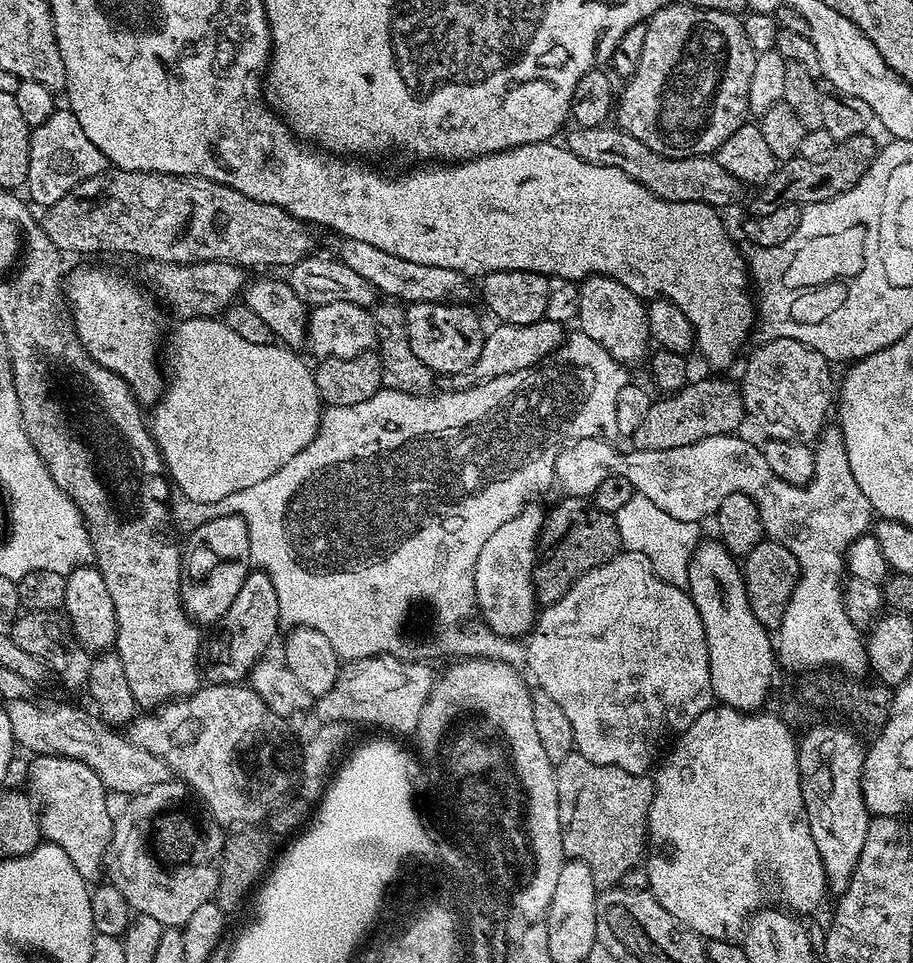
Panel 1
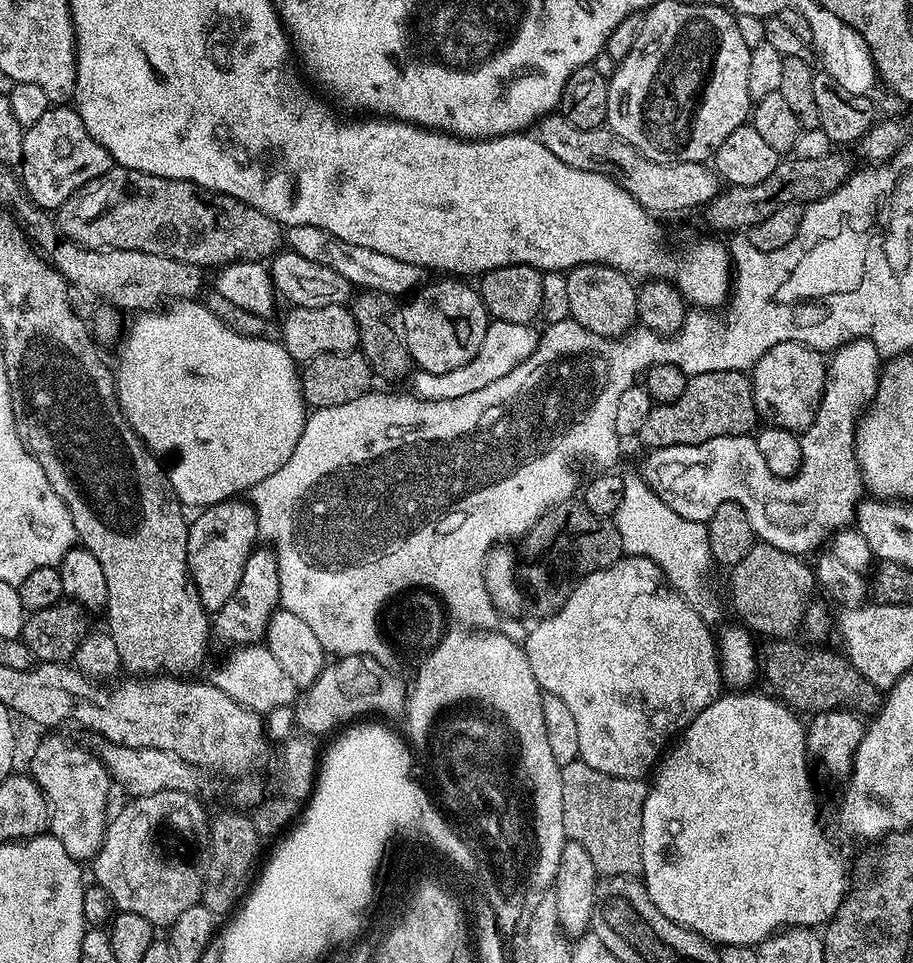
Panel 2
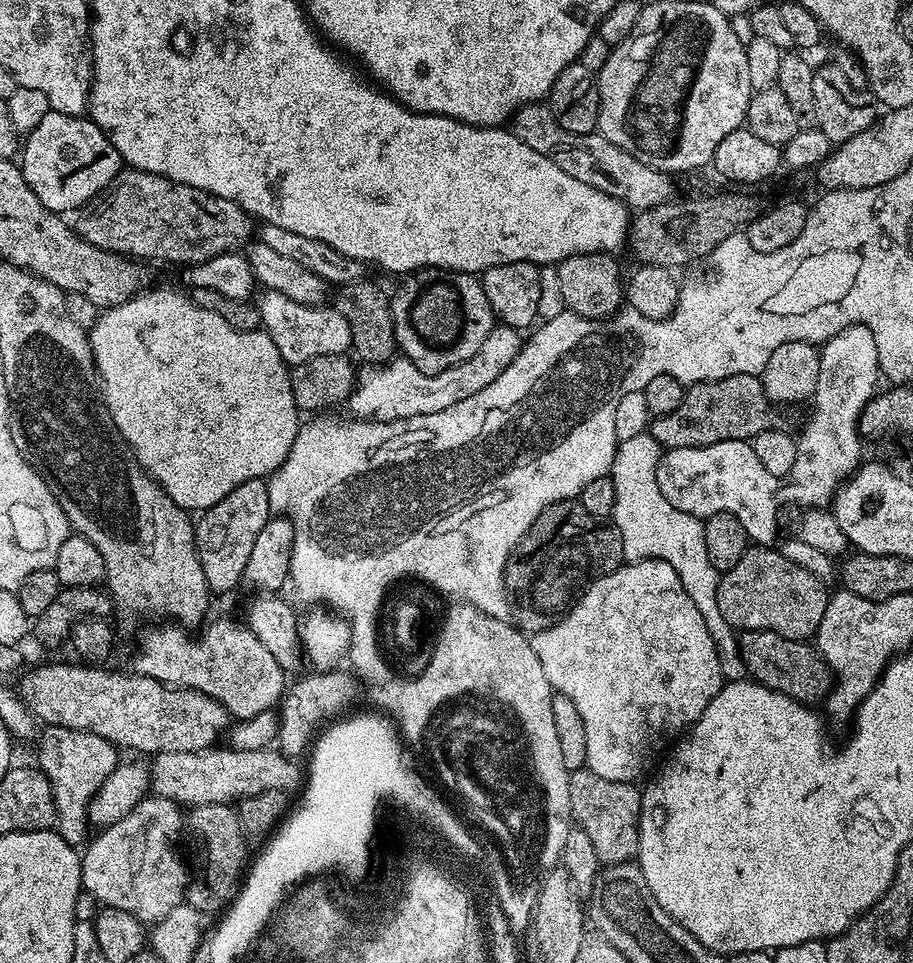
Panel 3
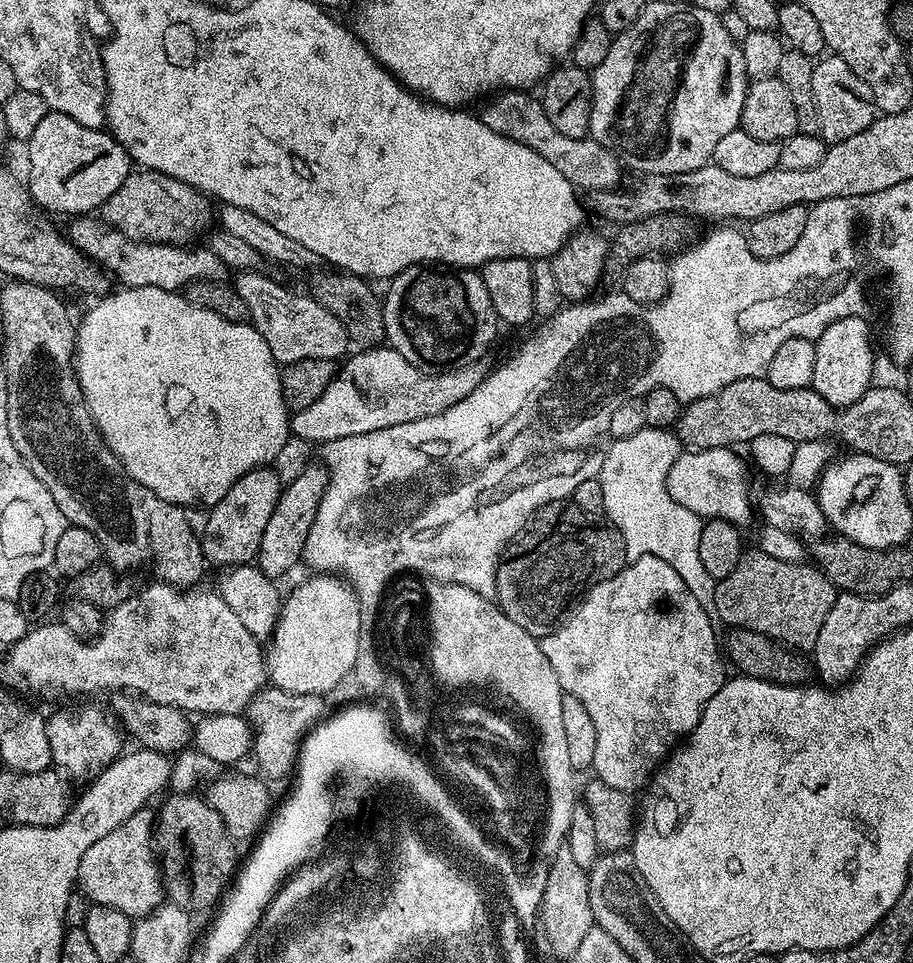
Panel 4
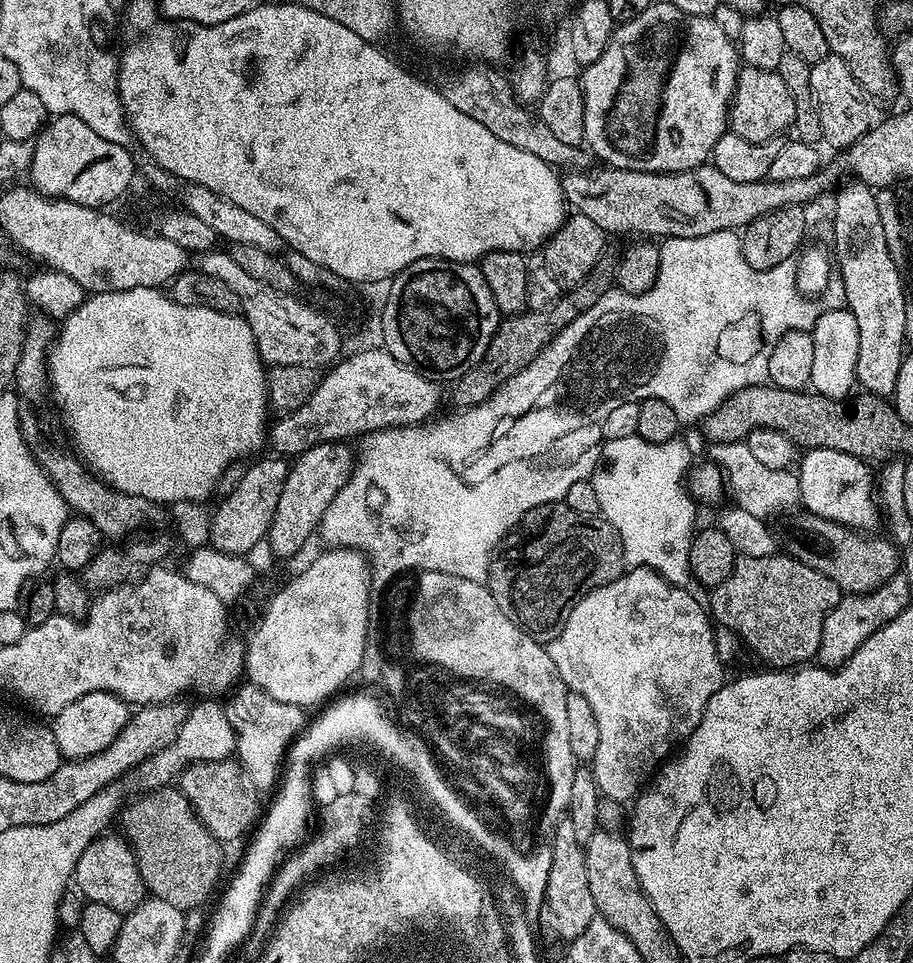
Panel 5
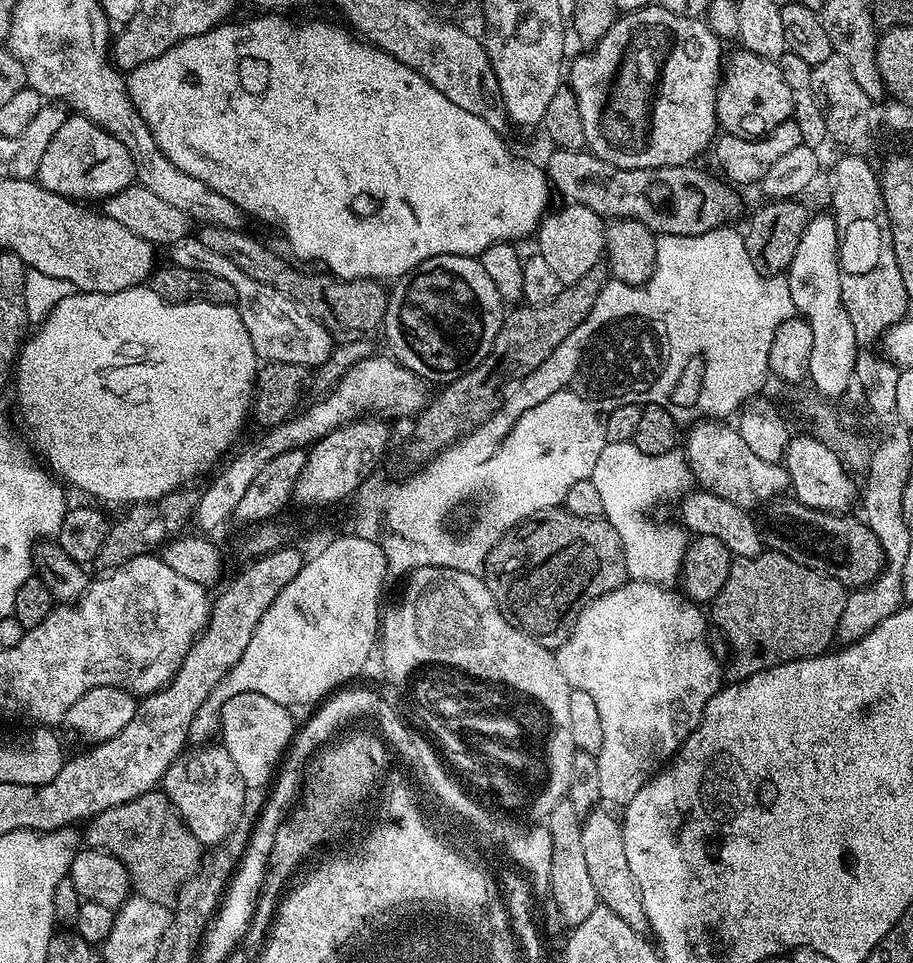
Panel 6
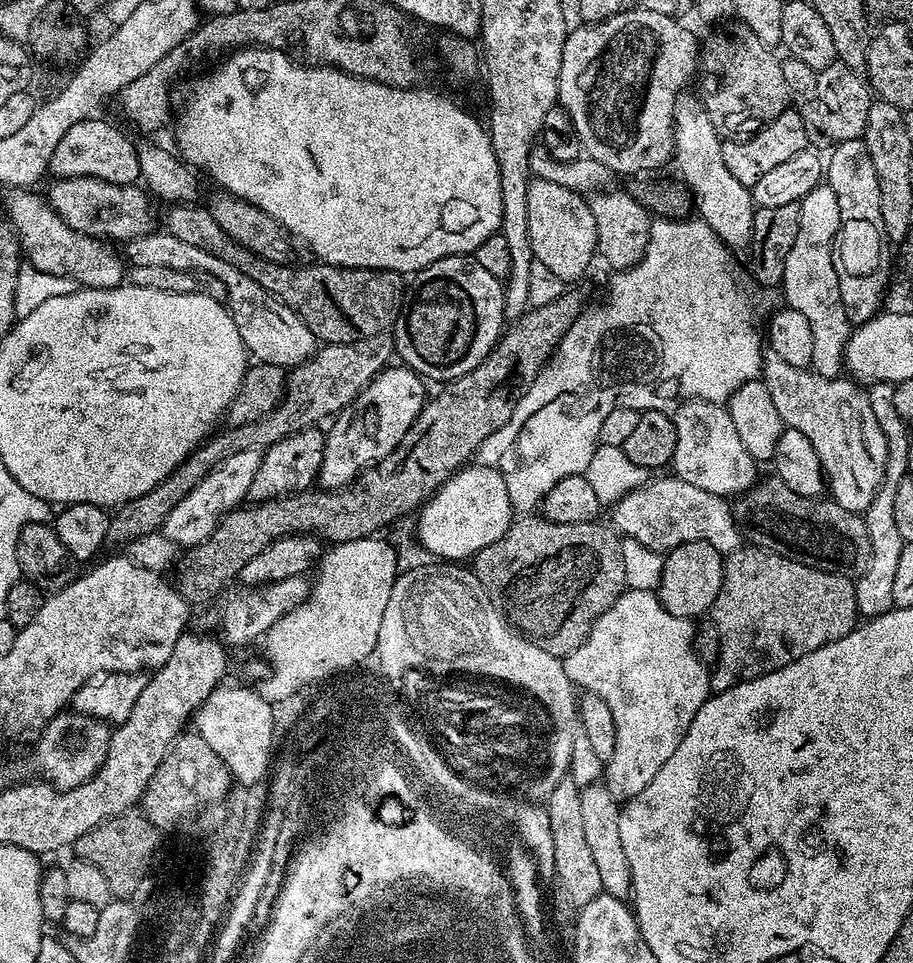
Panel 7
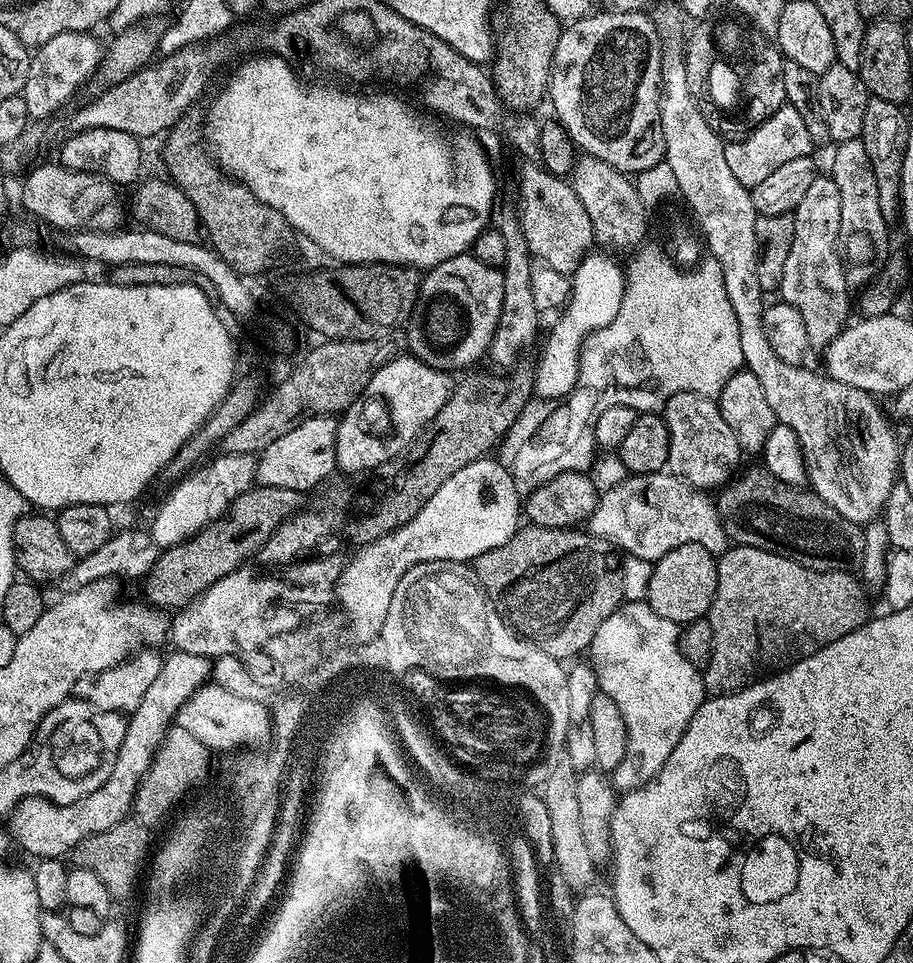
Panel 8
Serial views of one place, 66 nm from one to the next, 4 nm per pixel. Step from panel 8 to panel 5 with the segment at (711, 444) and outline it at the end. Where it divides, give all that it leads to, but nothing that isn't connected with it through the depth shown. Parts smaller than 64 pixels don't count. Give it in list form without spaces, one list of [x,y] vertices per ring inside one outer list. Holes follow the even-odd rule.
[[[735,440],[725,444],[712,444],[707,459],[720,467],[724,477],[727,495],[732,496],[731,503],[755,516],[771,518],[775,512],[787,513],[800,504],[800,487],[796,472],[792,468],[769,470],[766,465],[757,462],[750,454],[746,442]],[[788,508],[788,509],[787,509]]]

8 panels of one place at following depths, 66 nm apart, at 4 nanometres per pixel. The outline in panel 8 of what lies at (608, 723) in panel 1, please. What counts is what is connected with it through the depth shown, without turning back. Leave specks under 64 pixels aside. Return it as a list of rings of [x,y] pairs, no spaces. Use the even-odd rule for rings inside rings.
[[[633,600],[610,614],[592,639],[590,656],[598,669],[599,691],[614,698],[628,727],[628,749],[620,765],[610,773],[617,793],[632,792],[655,778],[666,758],[674,754],[674,746],[682,742],[690,718],[706,699],[701,669],[691,664],[680,649],[681,631],[681,625],[654,614],[644,600]]]

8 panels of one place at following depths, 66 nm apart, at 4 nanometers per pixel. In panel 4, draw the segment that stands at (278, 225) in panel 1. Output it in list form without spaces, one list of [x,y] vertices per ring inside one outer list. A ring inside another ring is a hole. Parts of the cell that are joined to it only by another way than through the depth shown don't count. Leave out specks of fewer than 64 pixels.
[[[147,170],[129,172],[126,182],[106,198],[98,212],[109,228],[126,234],[126,238],[147,244],[188,246],[199,241],[196,239],[200,235],[203,237],[214,224],[213,201],[203,192],[186,186],[186,182],[178,182],[178,178]]]

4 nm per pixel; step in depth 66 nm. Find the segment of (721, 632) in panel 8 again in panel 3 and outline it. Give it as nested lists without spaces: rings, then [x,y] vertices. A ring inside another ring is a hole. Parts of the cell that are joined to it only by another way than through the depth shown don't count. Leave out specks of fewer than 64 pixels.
[[[749,546],[738,558],[738,566],[720,577],[718,610],[733,630],[773,631],[782,638],[808,642],[815,637],[822,614],[826,614],[830,592],[824,588],[825,581],[814,578],[802,566],[794,566],[775,547]]]

